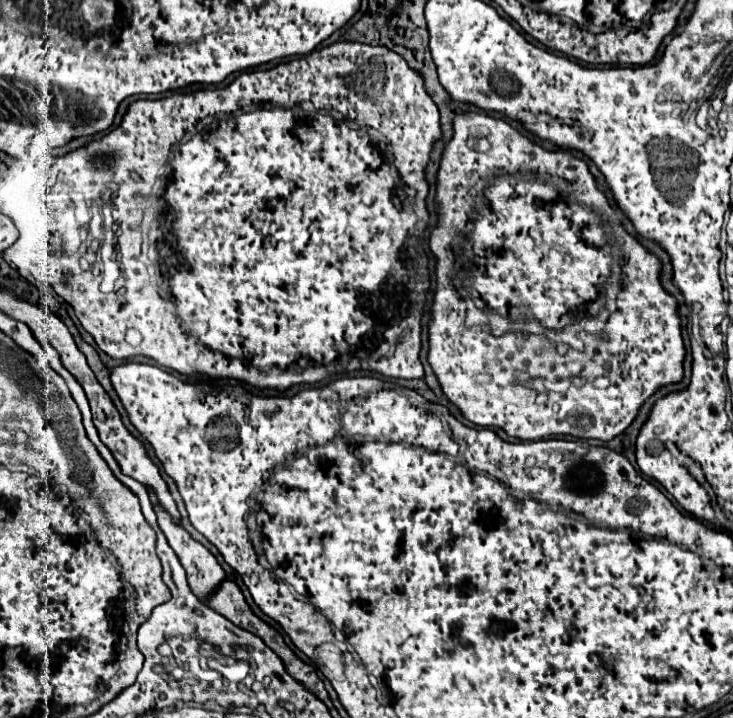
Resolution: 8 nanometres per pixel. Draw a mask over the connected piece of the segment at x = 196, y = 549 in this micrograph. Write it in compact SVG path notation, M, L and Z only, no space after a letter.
M149 490L153 508L157 510L157 518L159 518L159 528L163 530L169 546L173 548L173 552L177 554L181 566L187 572L187 584L191 588L191 592L205 602L225 580L225 572L219 566L219 562L215 560L215 556L199 542L195 542L189 532L183 526L171 524L171 520L167 520L167 512L163 512L163 508L159 508L159 504L155 504L155 494Z

